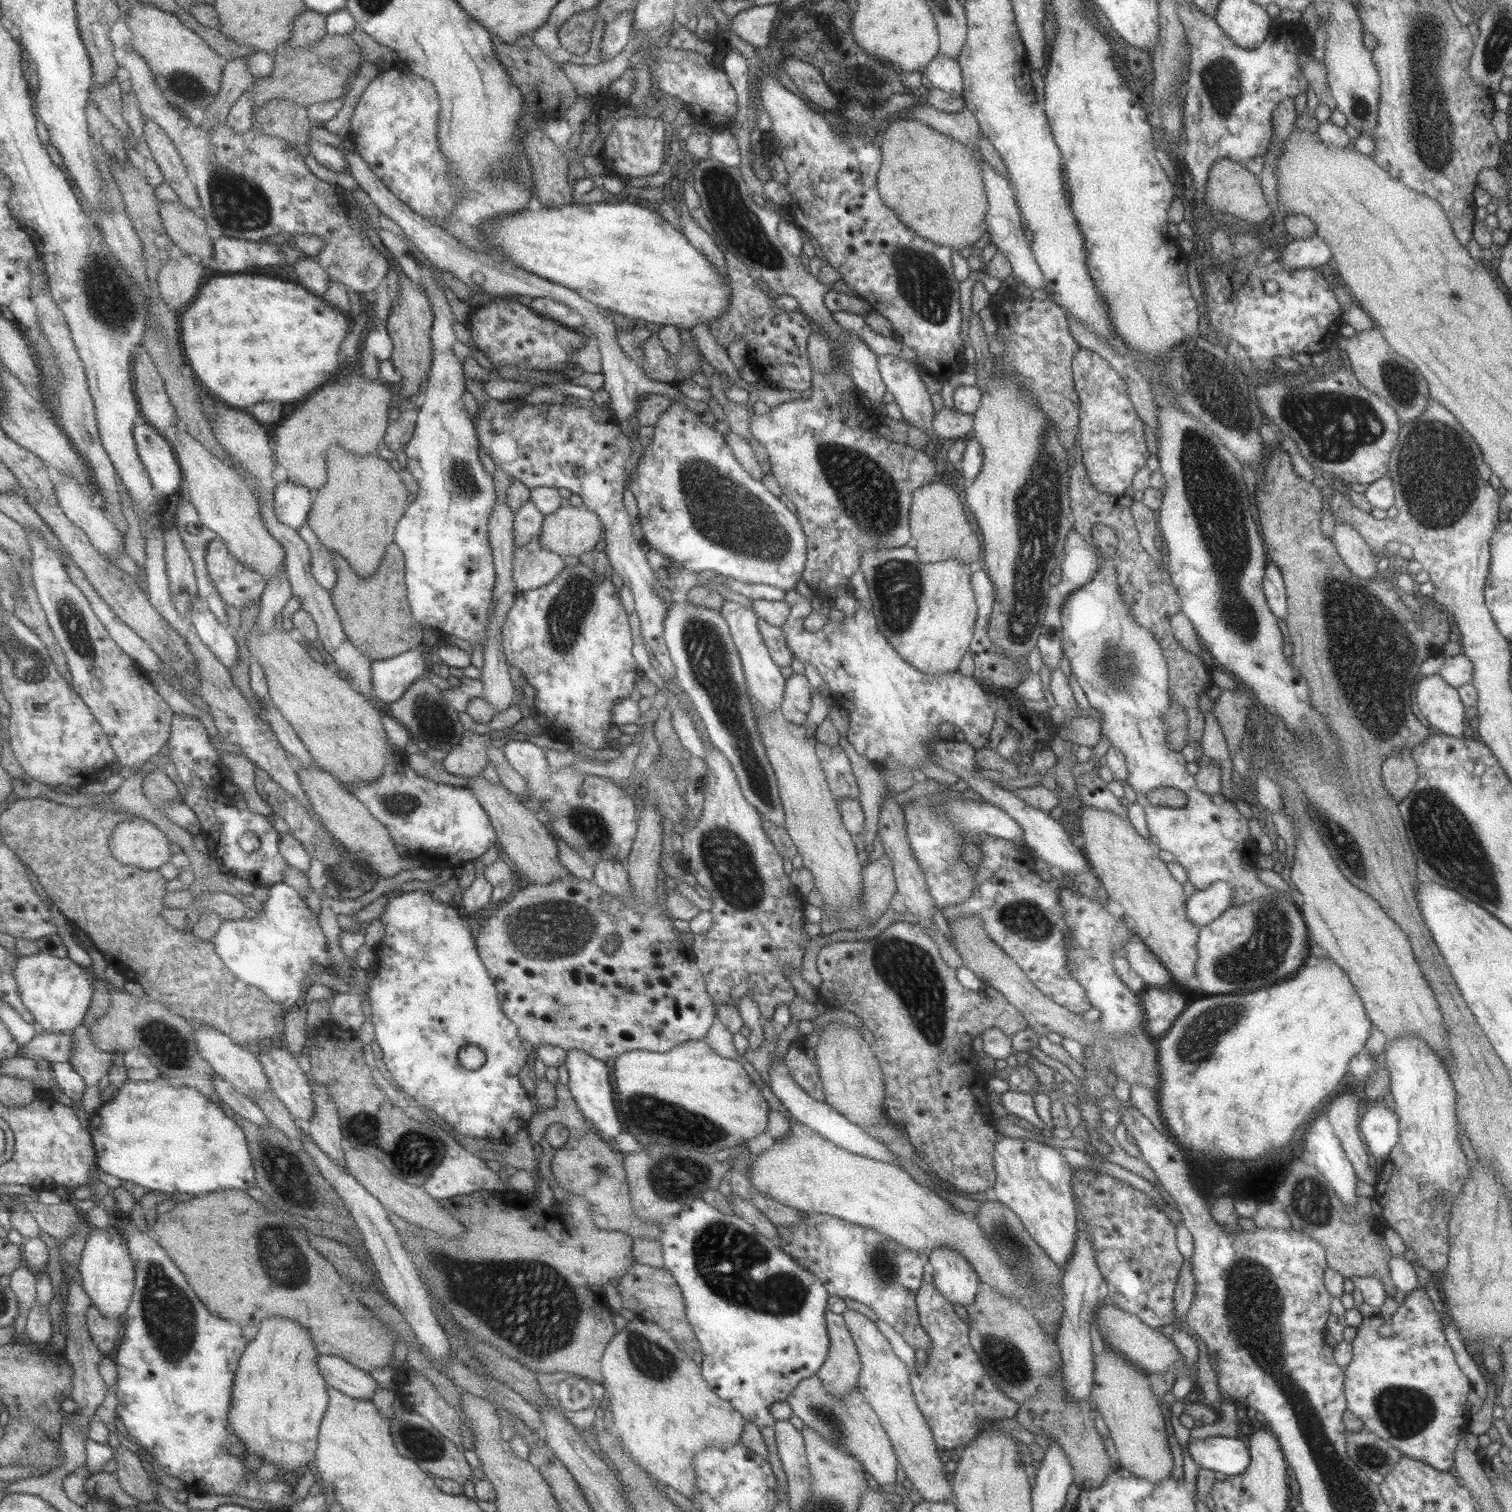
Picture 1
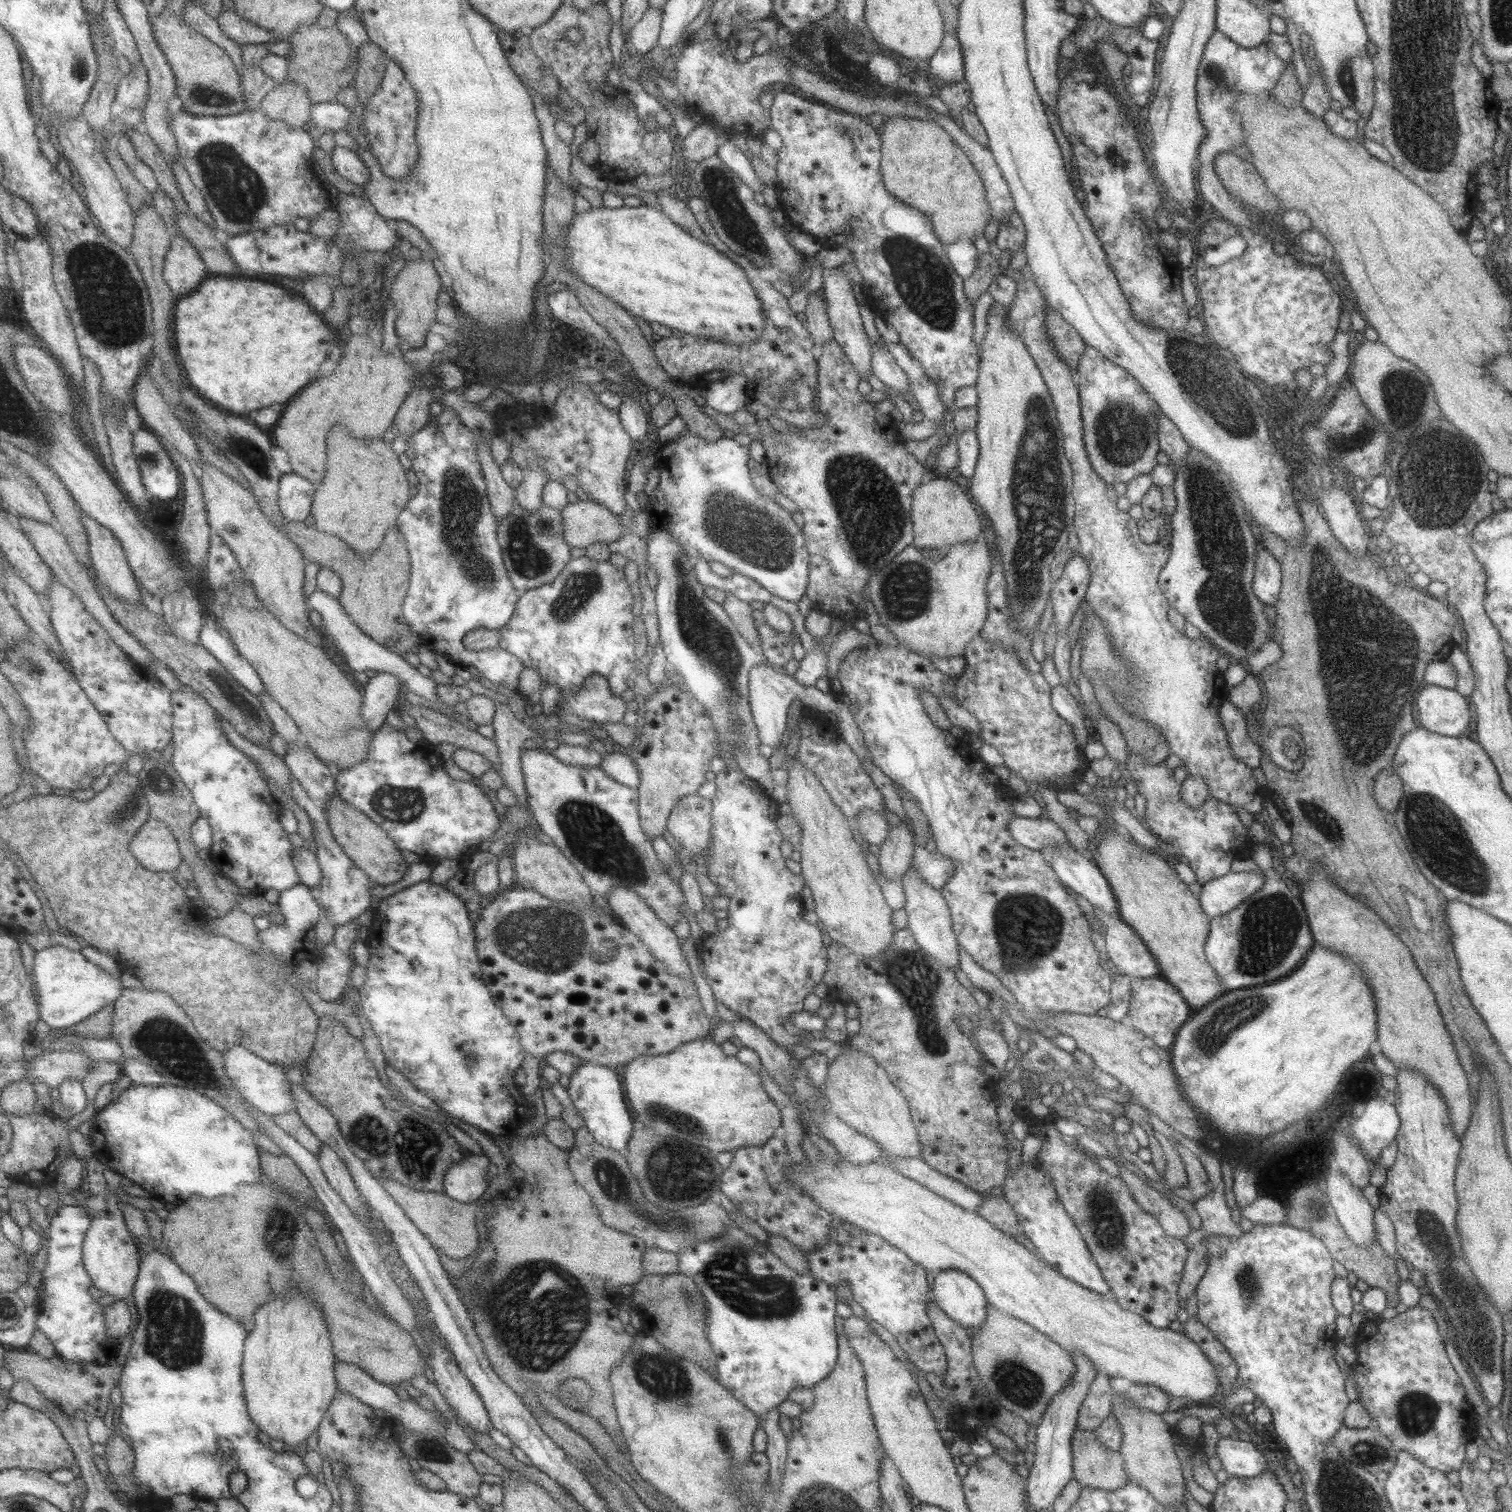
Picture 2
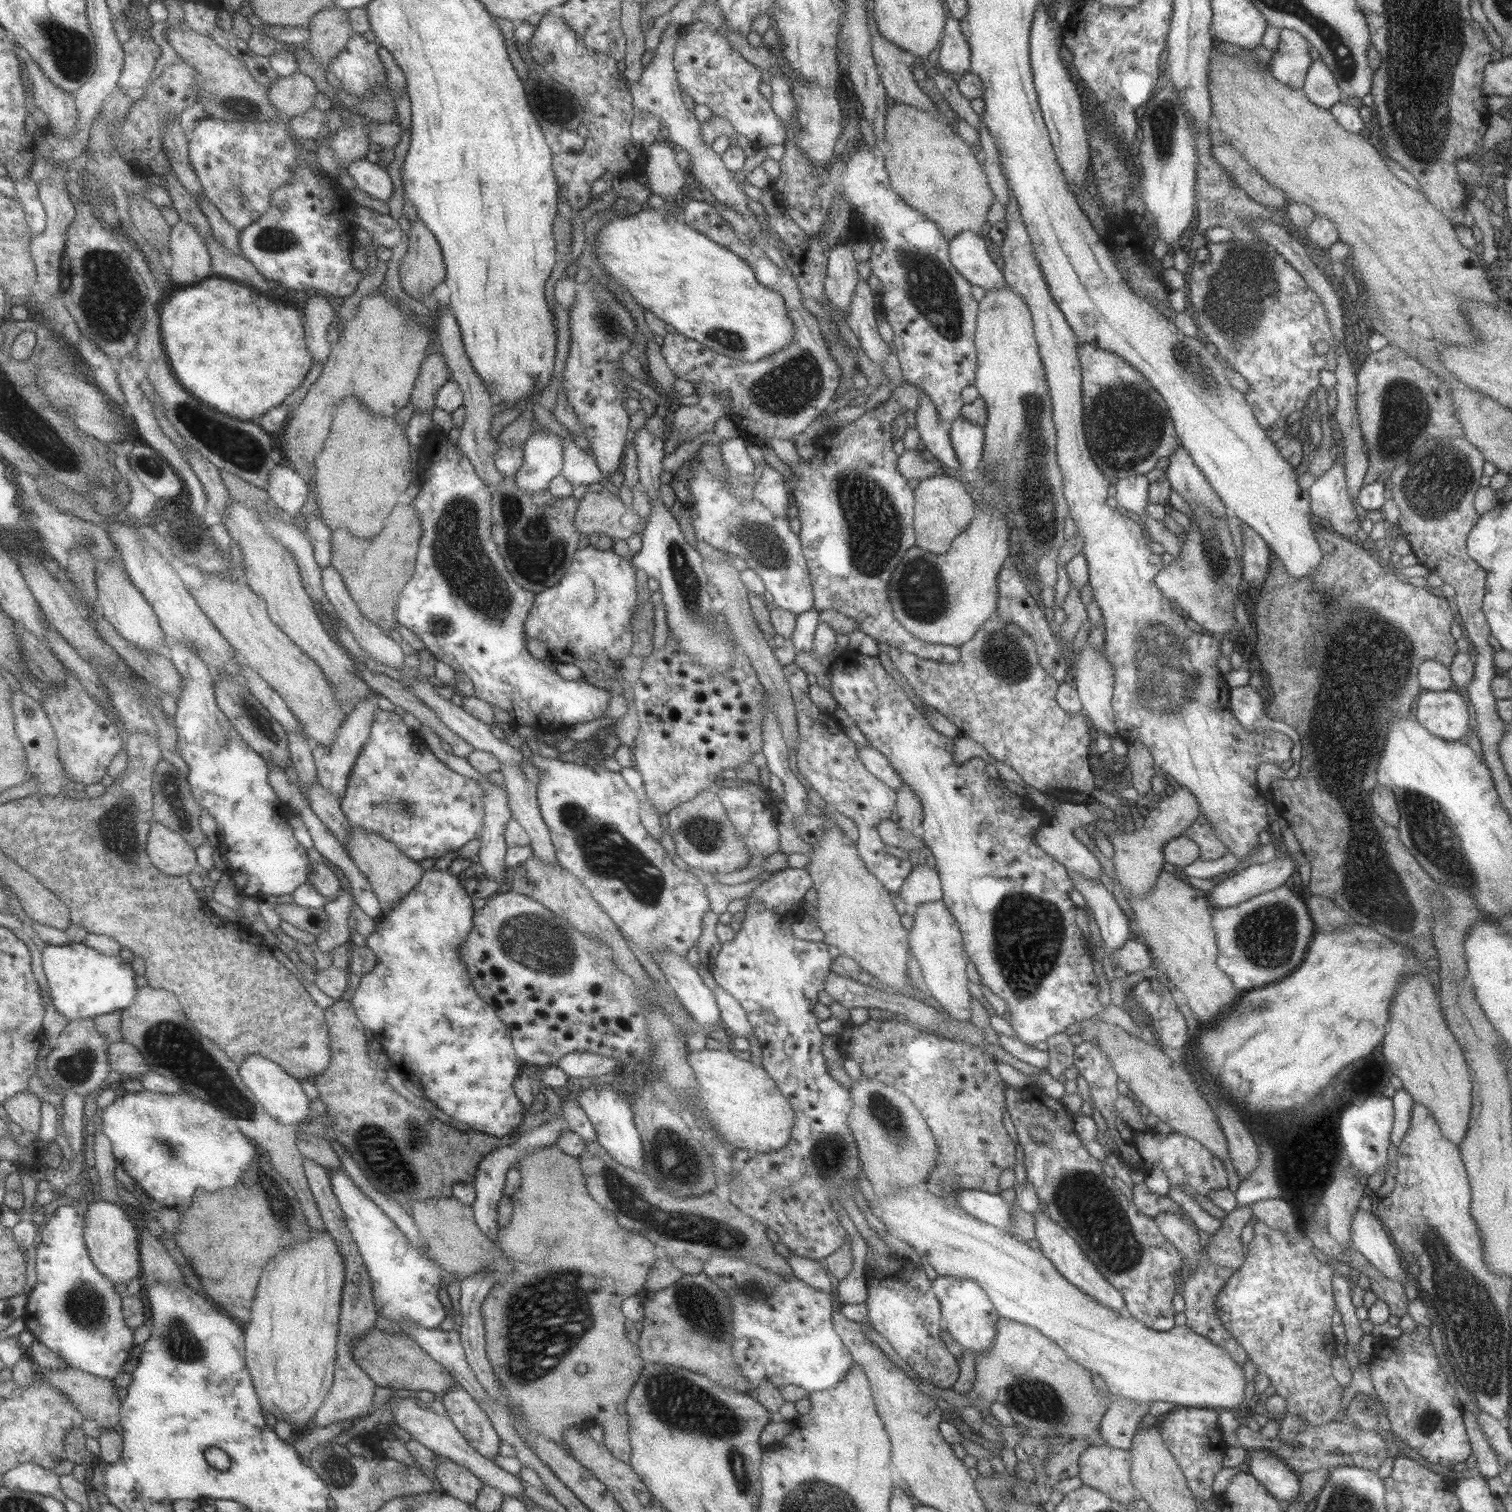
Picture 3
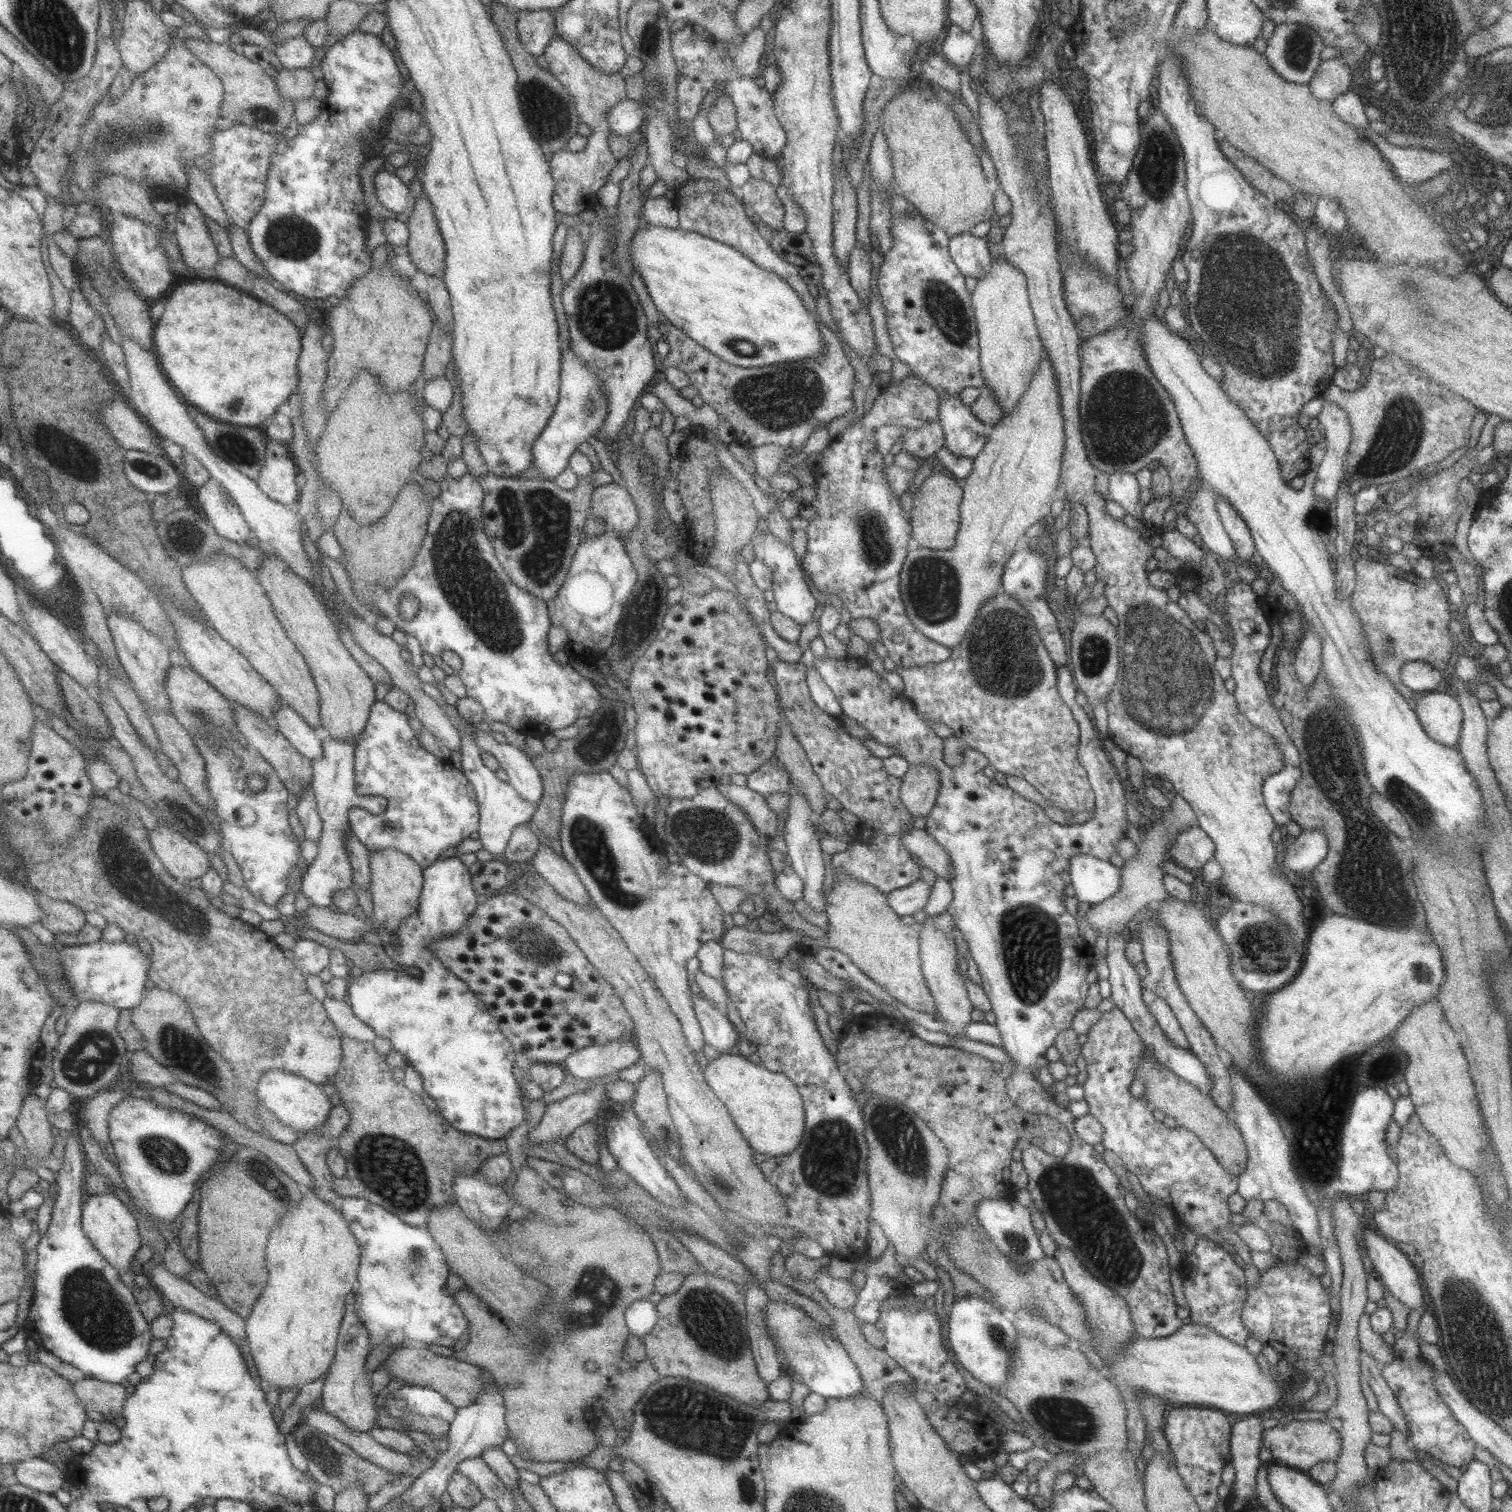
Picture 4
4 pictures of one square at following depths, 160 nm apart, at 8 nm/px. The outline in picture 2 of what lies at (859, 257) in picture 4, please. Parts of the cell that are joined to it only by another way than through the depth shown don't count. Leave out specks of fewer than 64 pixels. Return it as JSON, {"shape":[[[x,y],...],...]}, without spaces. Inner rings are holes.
{"shape":[[[870,342],[871,370],[883,384],[900,394],[910,392],[907,375],[897,366],[894,358],[884,349],[882,344]]]}

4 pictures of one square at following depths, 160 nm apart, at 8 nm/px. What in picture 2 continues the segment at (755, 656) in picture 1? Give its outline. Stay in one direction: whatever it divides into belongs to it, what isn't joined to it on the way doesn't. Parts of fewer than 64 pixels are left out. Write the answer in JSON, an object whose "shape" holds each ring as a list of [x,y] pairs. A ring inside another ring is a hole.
{"shape":[[[754,664],[748,672],[748,703],[757,727],[757,738],[759,738],[760,744],[775,747],[775,750],[781,745],[786,727],[785,714],[787,714],[789,704],[795,699],[801,700],[804,705],[819,712],[832,712],[835,714],[836,720],[839,722],[839,734],[845,744],[851,747],[851,750],[859,758],[868,758],[862,732],[853,720],[851,711],[842,702],[839,702],[831,692],[823,693],[814,686],[801,686],[793,680],[793,677],[783,674],[781,671],[776,671],[773,667],[765,664]]]}

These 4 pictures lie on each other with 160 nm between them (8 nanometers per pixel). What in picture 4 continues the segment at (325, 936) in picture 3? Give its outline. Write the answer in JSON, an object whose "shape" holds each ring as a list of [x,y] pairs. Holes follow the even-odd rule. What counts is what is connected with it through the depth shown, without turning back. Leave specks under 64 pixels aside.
{"shape":[[[299,939],[292,950],[296,965],[303,976],[321,974],[331,965],[331,948],[314,944],[311,940]]]}

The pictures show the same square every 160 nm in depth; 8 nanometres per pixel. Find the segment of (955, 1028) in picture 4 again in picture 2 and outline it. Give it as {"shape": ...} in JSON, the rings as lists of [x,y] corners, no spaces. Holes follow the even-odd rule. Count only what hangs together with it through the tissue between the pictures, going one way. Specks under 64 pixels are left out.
{"shape":[[[911,863],[899,881],[905,897],[903,909],[908,920],[906,926],[911,931],[917,946],[925,954],[935,958],[941,966],[945,966],[949,972],[955,972],[959,968],[959,944],[953,935],[950,912],[942,894],[936,888],[930,887],[917,871],[914,871]]]}

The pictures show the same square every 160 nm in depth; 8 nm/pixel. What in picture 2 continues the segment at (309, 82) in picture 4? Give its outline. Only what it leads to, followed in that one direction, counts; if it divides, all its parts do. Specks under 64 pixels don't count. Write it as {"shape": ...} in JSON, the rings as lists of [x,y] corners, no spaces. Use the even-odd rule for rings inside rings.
{"shape":[[[285,80],[263,99],[260,110],[273,121],[285,121],[299,129],[309,126],[313,107],[310,94],[303,85]]]}

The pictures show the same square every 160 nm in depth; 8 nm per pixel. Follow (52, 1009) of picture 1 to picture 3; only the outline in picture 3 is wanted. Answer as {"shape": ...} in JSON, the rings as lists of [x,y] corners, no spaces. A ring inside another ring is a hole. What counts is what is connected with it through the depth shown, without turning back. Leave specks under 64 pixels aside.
{"shape":[[[83,943],[65,946],[46,945],[42,963],[48,980],[52,1002],[67,1022],[110,1014],[135,1004],[138,995],[135,970],[117,956],[105,956]]]}

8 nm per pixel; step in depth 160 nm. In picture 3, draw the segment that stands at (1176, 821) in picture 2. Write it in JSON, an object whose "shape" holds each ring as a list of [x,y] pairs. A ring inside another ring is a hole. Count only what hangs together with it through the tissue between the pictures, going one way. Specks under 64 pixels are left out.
{"shape":[[[1203,813],[1190,824],[1189,828],[1180,832],[1181,835],[1189,837],[1198,846],[1198,858],[1203,860],[1217,860],[1228,852],[1215,834],[1212,824],[1205,818]]]}

